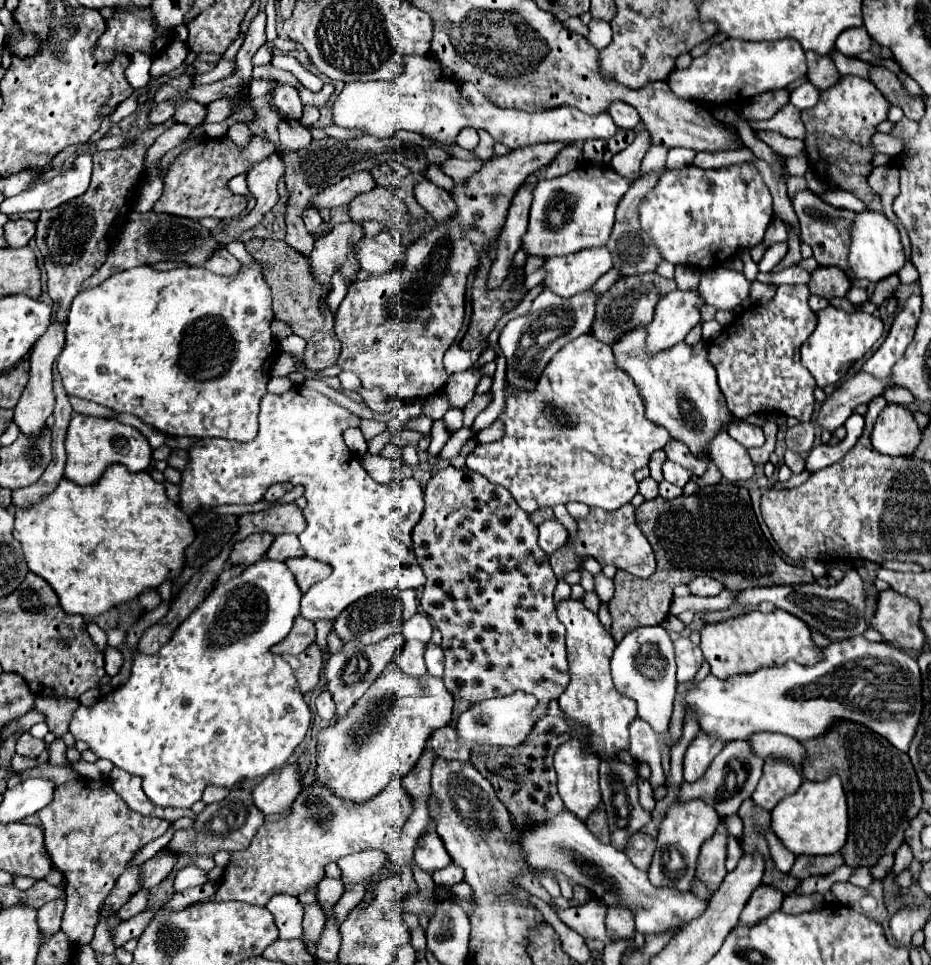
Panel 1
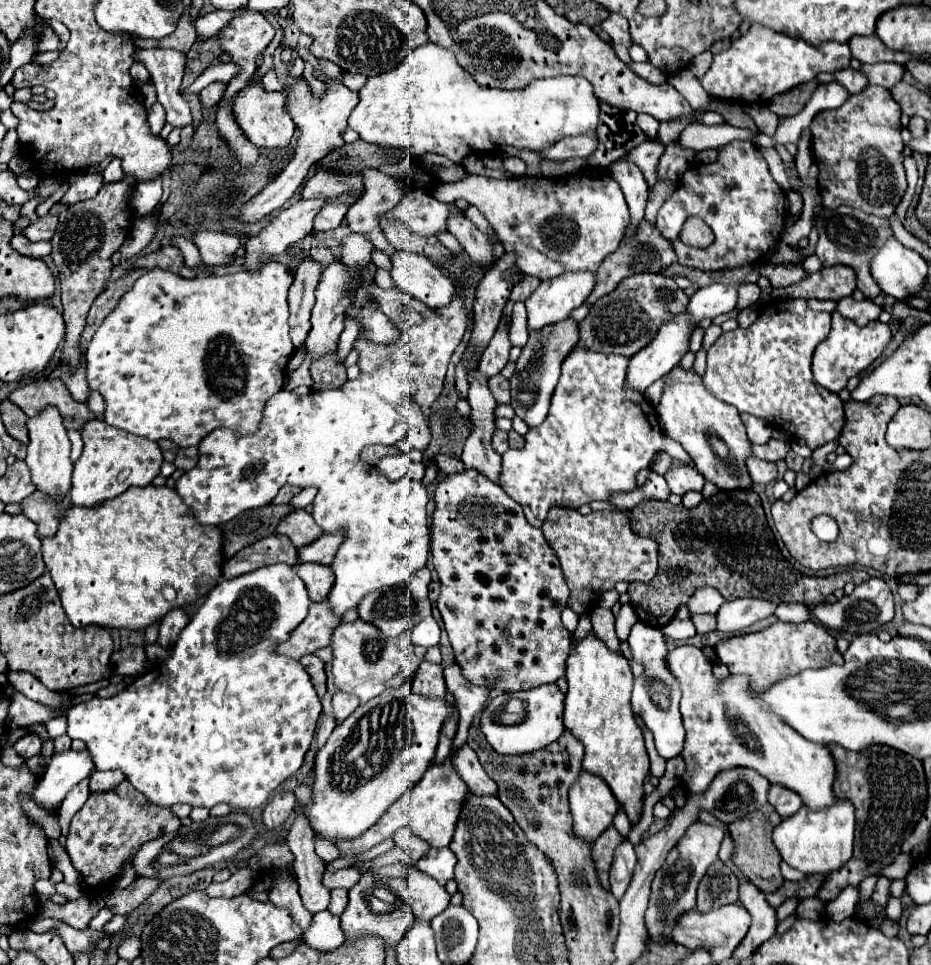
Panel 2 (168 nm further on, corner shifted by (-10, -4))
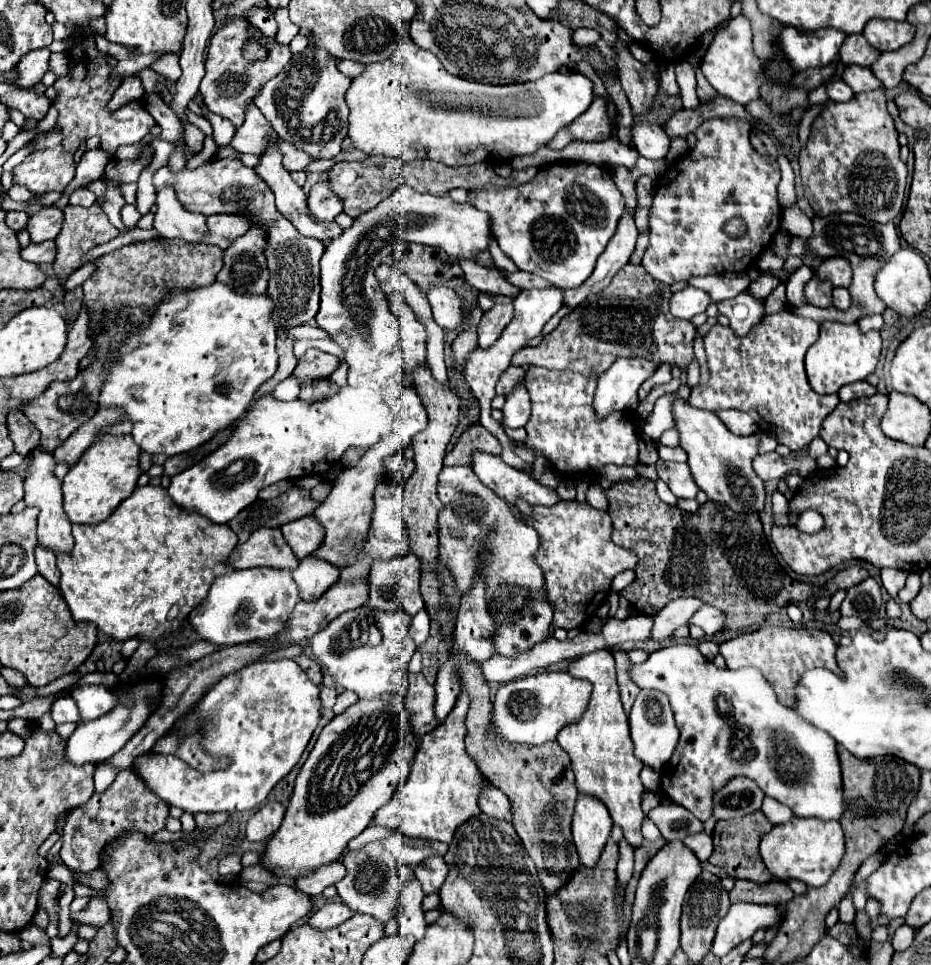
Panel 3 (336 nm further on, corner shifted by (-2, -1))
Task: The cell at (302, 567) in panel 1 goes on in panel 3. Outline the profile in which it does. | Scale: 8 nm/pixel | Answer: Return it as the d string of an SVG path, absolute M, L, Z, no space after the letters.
M317 557L301 559L299 567L291 573L303 601L319 599L339 579L339 569L335 565L319 561Z

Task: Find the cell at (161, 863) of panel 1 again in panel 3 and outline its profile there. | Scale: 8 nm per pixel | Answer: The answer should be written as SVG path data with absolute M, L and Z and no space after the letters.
M97 895L89 901L89 905L85 907L85 911L79 911L79 913L73 913L71 919L77 919L81 923L89 923L89 925L99 925L103 927L109 919L111 919L111 909L107 905L107 901Z

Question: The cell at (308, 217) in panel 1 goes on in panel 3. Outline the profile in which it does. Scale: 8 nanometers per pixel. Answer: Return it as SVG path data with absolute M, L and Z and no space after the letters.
M319 181L317 185L313 185L313 189L307 197L307 207L309 207L309 215L319 221L333 221L335 215L339 215L343 211L339 197L335 197L335 193L331 193L331 189L325 181Z

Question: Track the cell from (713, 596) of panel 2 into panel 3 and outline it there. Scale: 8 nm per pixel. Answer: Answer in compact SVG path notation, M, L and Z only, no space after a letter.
M679 597L671 601L667 607L663 607L655 617L653 617L653 631L651 637L655 641L661 641L665 637L671 637L673 631L681 625L687 625L689 619L703 607L703 601L697 597Z

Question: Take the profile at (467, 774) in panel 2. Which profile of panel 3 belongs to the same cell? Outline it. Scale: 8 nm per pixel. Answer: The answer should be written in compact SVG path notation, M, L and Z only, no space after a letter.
M487 783L479 795L479 809L491 817L505 817L507 821L511 821L509 799L491 783Z

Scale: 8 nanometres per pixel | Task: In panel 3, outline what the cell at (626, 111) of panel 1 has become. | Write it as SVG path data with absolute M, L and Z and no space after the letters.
M641 119L633 125L631 133L633 133L633 145L639 151L639 155L647 159L663 159L667 155L669 137L665 135L661 125Z

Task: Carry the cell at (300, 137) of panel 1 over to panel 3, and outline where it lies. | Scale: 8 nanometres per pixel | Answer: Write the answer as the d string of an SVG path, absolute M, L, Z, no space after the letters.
M273 137L273 139L269 139L269 143L267 143L267 149L259 155L259 163L255 165L255 171L257 171L257 175L271 187L271 191L275 193L275 205L277 205L277 209L279 209L279 213L281 215L285 215L289 221L293 221L293 225L295 225L295 229L299 231L299 233L303 233L303 235L307 235L307 237L315 237L315 239L321 239L321 241L331 241L331 239L335 239L339 233L341 233L341 227L335 223L335 221L331 221L331 223L325 223L325 221L315 221L313 217L309 217L309 213L307 213L307 197L305 197L305 193L301 191L301 187L289 177L289 173L285 171L285 167L281 165L281 151L279 151L279 137Z

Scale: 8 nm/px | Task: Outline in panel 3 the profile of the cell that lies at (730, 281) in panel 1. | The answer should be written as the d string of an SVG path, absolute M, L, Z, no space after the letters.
M685 287L671 297L671 313L679 319L691 319L699 313L703 313L711 303L711 297L707 291L697 287Z

